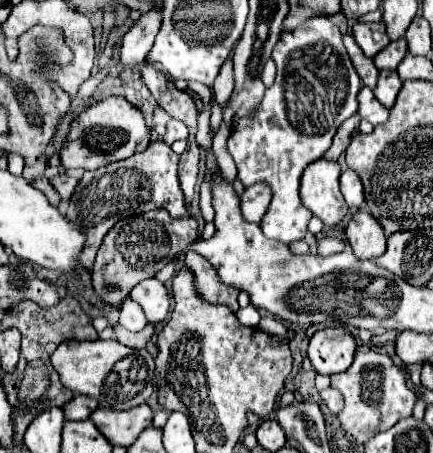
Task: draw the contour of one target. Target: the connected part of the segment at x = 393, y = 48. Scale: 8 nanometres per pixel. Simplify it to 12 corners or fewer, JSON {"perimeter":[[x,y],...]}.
{"perimeter":[[406,40],[390,42],[374,56],[378,70],[396,70],[408,52]]}

